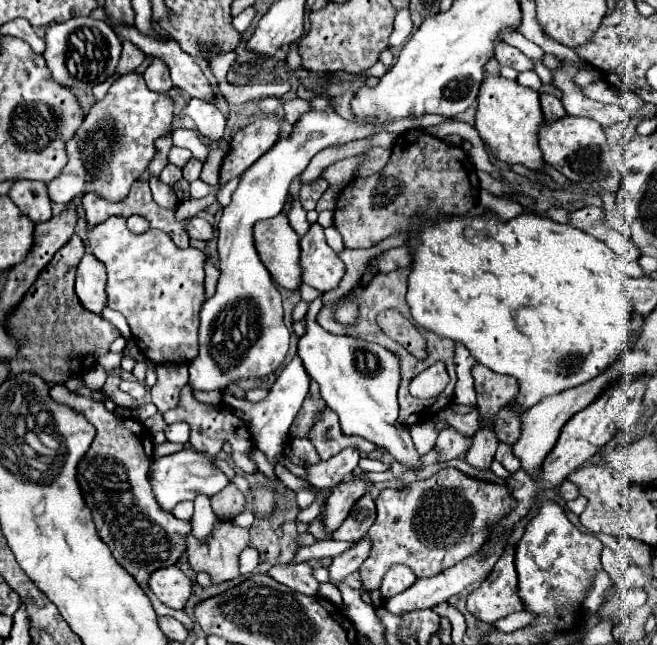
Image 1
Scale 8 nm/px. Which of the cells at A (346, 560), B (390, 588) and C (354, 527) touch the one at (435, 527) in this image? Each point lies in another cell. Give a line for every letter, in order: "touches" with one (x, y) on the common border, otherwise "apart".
A: touches (369, 552)
B: touches (396, 564)
C: touches (376, 514)

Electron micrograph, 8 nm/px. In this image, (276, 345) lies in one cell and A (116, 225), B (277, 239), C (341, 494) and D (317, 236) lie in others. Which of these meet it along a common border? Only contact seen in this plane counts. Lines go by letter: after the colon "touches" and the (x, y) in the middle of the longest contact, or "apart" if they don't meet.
A: touches (198, 332)
B: touches (257, 251)
C: apart
D: apart

